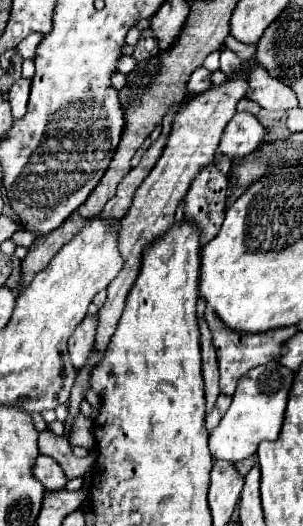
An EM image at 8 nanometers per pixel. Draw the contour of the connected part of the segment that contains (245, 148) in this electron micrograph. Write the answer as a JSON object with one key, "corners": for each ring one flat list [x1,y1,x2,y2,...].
{"corners":[[236,113,222,133,214,161,218,163,220,157,224,155,228,159,246,157,258,147,262,137,264,137,264,127,252,113]]}

